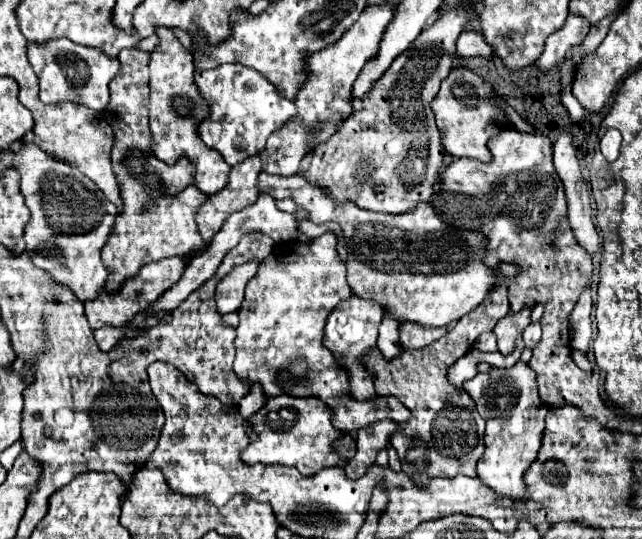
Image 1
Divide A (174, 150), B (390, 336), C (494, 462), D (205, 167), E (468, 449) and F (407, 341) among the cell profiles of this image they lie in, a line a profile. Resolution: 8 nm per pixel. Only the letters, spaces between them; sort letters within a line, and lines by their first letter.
A D
B
C
E
F

